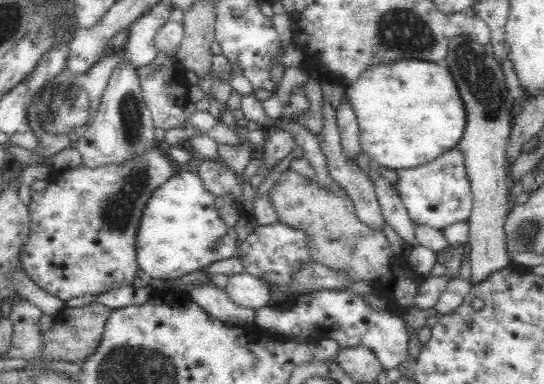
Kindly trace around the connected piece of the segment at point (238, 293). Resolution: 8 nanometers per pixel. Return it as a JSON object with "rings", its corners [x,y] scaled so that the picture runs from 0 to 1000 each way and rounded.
{"rings":[[[452,706],[421,719],[412,755],[439,797],[474,805],[496,794],[498,763],[493,740]]]}

